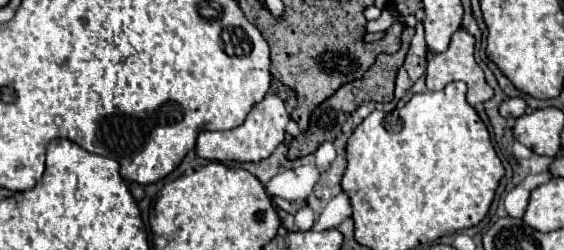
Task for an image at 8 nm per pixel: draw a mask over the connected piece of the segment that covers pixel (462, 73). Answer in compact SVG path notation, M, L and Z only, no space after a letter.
M459 29L445 53L433 55L427 65L427 89L441 91L451 81L467 83L467 103L477 105L493 97L493 89L487 85L483 69L473 59L475 39L465 29Z

